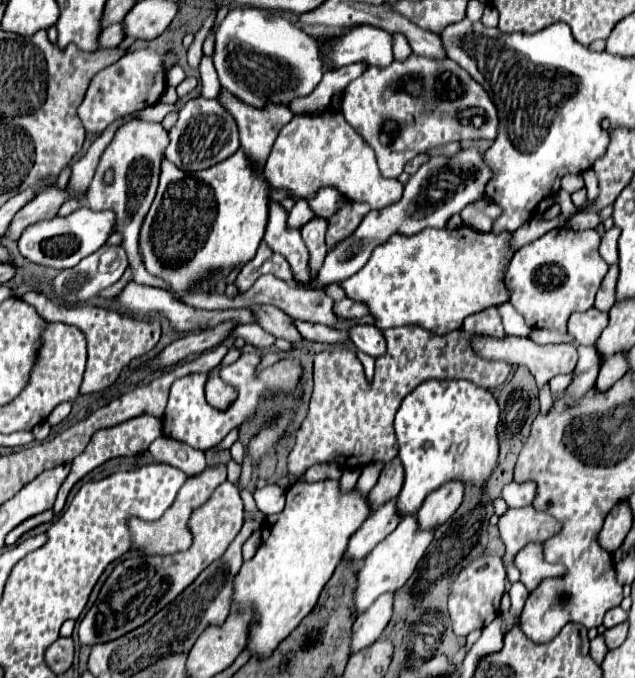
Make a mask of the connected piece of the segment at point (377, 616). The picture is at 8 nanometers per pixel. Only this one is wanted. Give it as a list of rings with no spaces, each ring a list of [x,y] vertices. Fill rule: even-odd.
[[[385,593],[357,617],[353,625],[351,649],[361,651],[361,647],[369,647],[377,637],[381,637],[383,629],[391,621],[391,613],[393,613],[393,593]]]

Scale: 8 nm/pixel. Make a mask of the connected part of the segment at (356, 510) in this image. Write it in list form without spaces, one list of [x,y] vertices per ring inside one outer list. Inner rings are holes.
[[[317,481],[317,483],[297,483],[287,491],[287,505],[281,513],[269,515],[263,521],[263,539],[261,545],[251,561],[245,561],[241,571],[235,577],[235,603],[239,607],[253,607],[259,615],[261,621],[253,623],[251,635],[249,635],[249,645],[247,649],[255,657],[269,657],[273,649],[283,641],[299,623],[303,617],[307,617],[315,603],[317,597],[323,589],[323,585],[331,579],[335,567],[345,555],[347,543],[351,535],[363,525],[363,521],[371,515],[371,505],[367,495],[357,491],[355,487],[347,493],[339,489],[339,481]]]

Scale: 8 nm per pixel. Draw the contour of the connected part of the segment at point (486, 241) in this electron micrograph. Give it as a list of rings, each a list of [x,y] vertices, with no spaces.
[[[471,227],[459,229],[425,229],[417,237],[391,237],[389,243],[379,245],[373,251],[369,263],[357,271],[353,277],[345,279],[341,289],[345,295],[357,303],[363,303],[369,309],[369,315],[375,319],[377,329],[401,327],[401,325],[419,325],[429,329],[435,335],[447,335],[459,329],[465,317],[485,311],[489,307],[497,307],[509,301],[511,289],[505,281],[507,265],[515,255],[511,247],[511,233],[479,233]]]

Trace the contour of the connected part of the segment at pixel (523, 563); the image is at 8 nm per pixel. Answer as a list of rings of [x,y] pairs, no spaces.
[[[543,543],[525,545],[515,557],[515,565],[521,571],[519,581],[527,587],[527,591],[537,589],[543,579],[557,579],[567,573],[561,563],[545,563]]]

